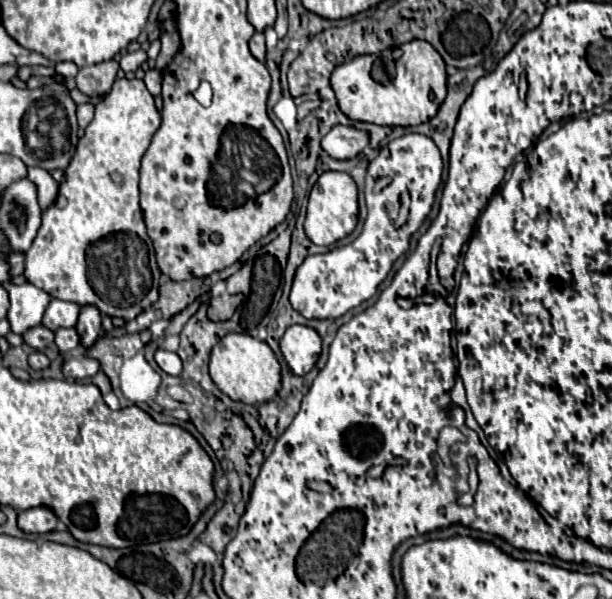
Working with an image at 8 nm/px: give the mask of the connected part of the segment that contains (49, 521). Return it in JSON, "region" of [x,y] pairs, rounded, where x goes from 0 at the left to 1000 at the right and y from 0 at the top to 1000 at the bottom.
{"region":[[[62,845],[62,848],[49,848],[29,858],[29,881],[46,888],[46,891],[72,891],[72,888],[85,888],[92,885],[95,865],[88,861],[88,855],[82,848]]]}

